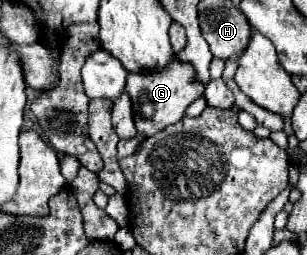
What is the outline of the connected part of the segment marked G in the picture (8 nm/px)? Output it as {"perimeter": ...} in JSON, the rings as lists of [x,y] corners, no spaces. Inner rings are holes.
{"perimeter":[[[176,58],[168,68],[160,72],[128,74],[126,92],[132,100],[132,116],[134,116],[138,134],[144,138],[150,138],[156,132],[164,130],[166,126],[176,124],[184,116],[186,108],[204,94],[204,88],[200,82],[196,82],[194,68],[190,68],[190,64],[180,64]]]}

